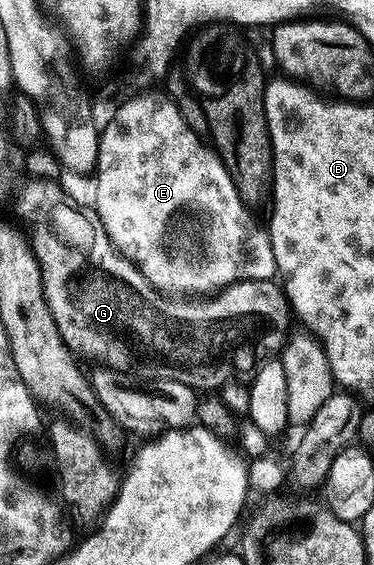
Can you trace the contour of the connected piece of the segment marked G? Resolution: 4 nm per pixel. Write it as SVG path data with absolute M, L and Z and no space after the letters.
M83 211L79 212L78 218L74 222L74 229L78 230L78 239L80 240L80 264L72 272L72 276L66 280L66 284L68 284L66 288L56 288L54 282L45 282L45 284L50 284L50 290L44 290L44 292L50 292L50 294L56 294L56 300L51 300L48 303L50 306L50 314L54 314L54 322L58 326L60 336L64 340L64 345L72 349L73 353L79 354L81 357L83 357L82 355L93 356L96 362L110 368L115 368L117 372L137 372L140 378L144 380L173 380L174 382L188 384L193 390L216 390L219 389L216 387L224 380L224 344L232 344L228 348L228 364L236 372L249 371L248 373L251 373L257 367L258 362L263 361L269 354L276 354L281 351L286 339L284 326L288 320L287 315L289 316L290 310L286 305L286 297L279 283L273 282L272 280L239 280L238 283L232 284L228 288L222 288L219 292L209 295L207 298L177 298L172 304L164 304L165 293L151 284L137 270L135 264L131 260L127 260L113 246L112 240L106 234L104 227L93 219L91 215L85 214Z

